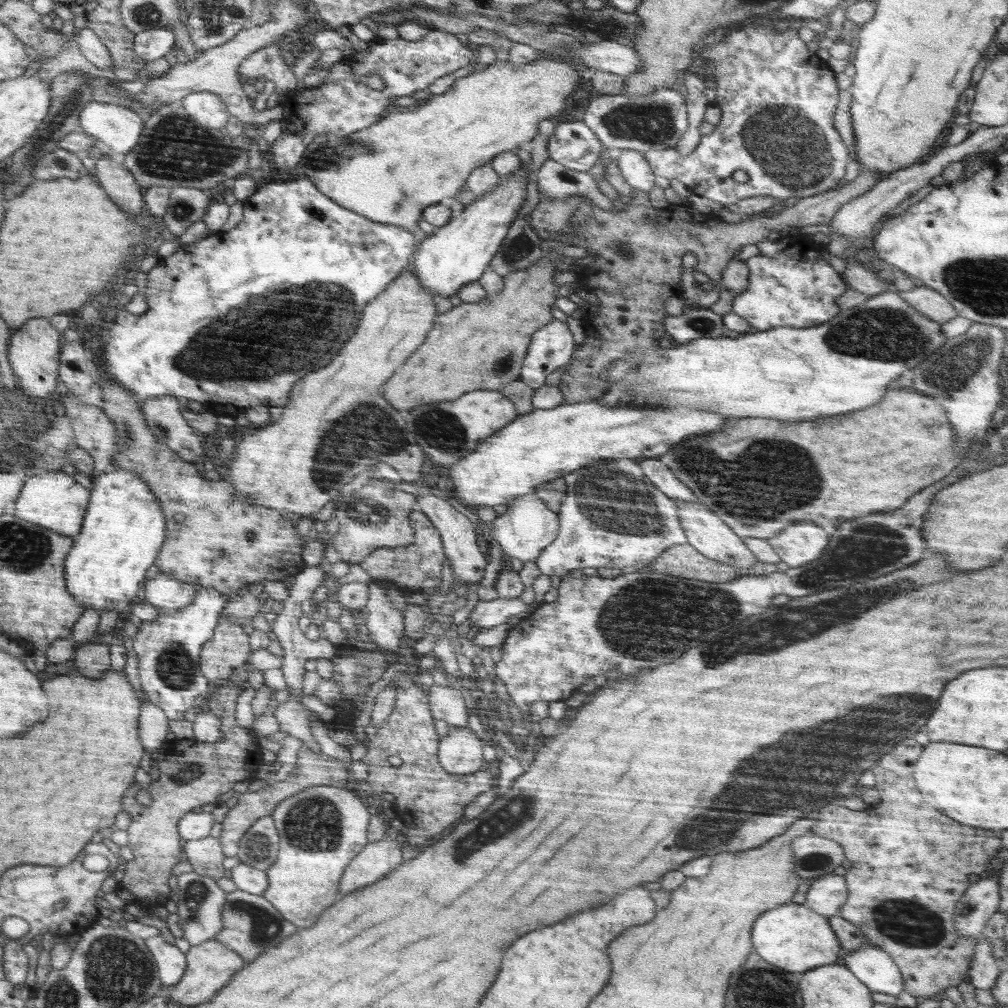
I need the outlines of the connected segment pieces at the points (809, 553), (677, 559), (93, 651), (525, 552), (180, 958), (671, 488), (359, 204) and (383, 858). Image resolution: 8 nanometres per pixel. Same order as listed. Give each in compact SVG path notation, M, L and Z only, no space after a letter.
M810 521L789 524L767 542L780 558L782 568L796 568L820 558L831 542L830 533Z
M687 543L671 546L662 556L658 556L658 560L652 560L650 566L658 572L666 572L674 577L706 580L712 583L734 581L734 578L738 579L742 574L764 576L778 570L777 565L762 562L756 562L756 565L750 569L738 569L700 555L692 545Z
M94 639L77 647L72 658L77 671L90 680L104 678L104 673L111 668L111 652L109 645Z
M530 493L512 500L507 511L497 516L491 524L491 542L501 546L506 558L510 556L511 559L518 559L526 563L539 559L541 553L557 539L560 517L535 493Z
M161 935L149 937L145 943L157 963L162 986L172 988L186 972L185 953L180 951L170 938L163 938Z
M644 458L637 460L641 466L641 471L647 476L652 484L660 491L663 492L668 498L674 498L674 500L681 500L682 502L697 502L696 497L691 490L686 488L685 484L682 484L678 480L670 469L662 464L656 458Z
M545 53L538 55L538 60L522 66L514 66L509 61L496 61L482 71L460 78L444 95L435 95L413 108L390 114L372 127L348 136L349 144L354 146L340 145L338 150L322 144L321 148L310 153L306 176L342 208L354 210L358 215L382 224L405 228L422 241L426 234L416 226L422 210L433 207L444 198L454 197L460 186L468 182L469 175L478 167L488 164L496 155L518 150L520 145L532 141L536 132L539 132L538 124L544 118L559 118L566 107L566 99L578 89L581 84L580 65L569 60L554 60Z
M387 835L378 842L369 842L345 868L340 880L340 895L346 896L378 882L402 864L400 844Z

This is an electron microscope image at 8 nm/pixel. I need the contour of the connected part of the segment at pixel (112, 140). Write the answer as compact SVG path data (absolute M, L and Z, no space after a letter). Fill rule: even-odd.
M92 98L87 101L88 104L82 108L82 112L77 116L84 133L106 144L114 152L126 154L136 147L138 140L142 138L142 130L144 130L144 120L136 112L130 110L130 108L116 106L114 102L103 104L101 99L96 101Z

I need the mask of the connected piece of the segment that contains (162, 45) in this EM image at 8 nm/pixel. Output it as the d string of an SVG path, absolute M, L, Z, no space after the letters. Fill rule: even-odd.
M160 27L137 33L134 49L139 59L154 61L171 51L176 43L176 34L170 27Z

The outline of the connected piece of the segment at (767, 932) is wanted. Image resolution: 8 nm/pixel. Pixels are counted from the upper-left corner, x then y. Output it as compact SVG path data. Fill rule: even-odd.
M786 903L780 908L764 912L752 930L756 952L770 964L790 972L806 972L810 968L832 964L840 960L841 946L828 918L810 910L804 904Z

